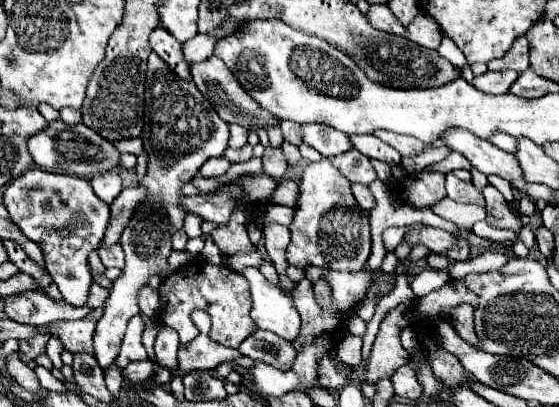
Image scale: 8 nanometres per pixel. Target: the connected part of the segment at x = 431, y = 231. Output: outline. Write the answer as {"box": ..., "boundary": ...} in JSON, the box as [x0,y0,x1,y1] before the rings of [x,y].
{"box":[406,226,456,254],"boundary":[[[426,226],[420,232],[418,230],[408,230],[406,240],[412,246],[420,242],[434,254],[446,254],[446,250],[452,250],[456,246],[456,238],[452,234],[448,234],[440,228],[432,228],[432,226]]]}

